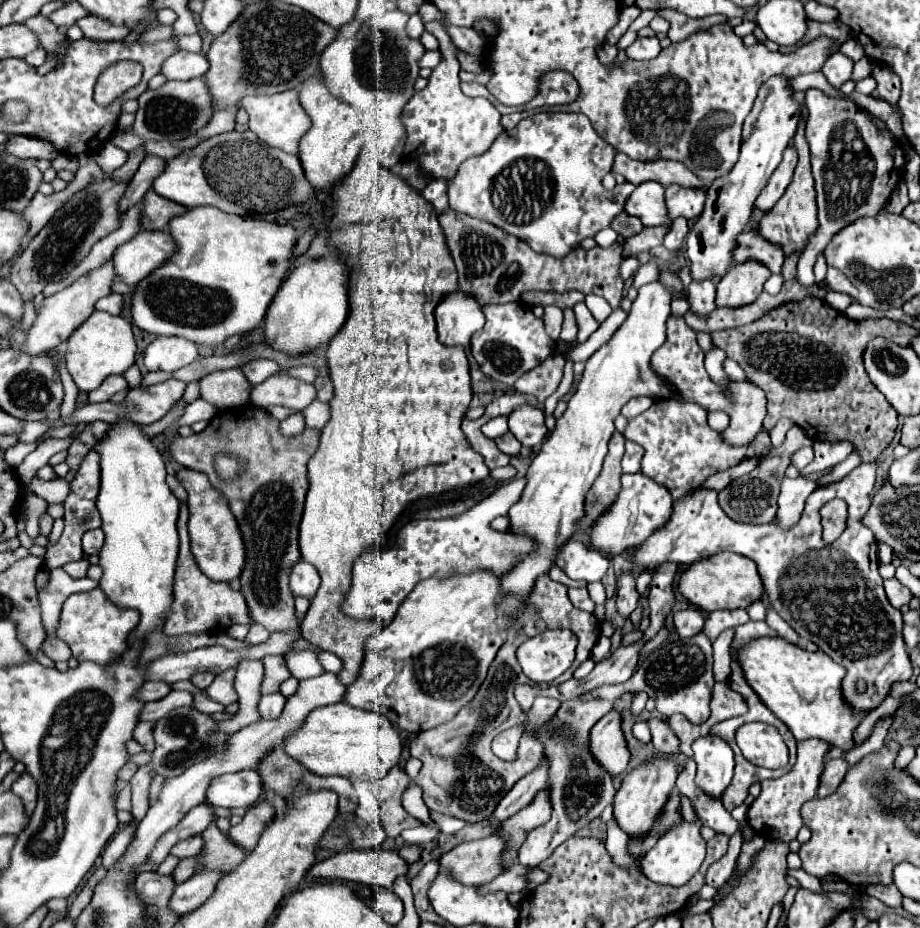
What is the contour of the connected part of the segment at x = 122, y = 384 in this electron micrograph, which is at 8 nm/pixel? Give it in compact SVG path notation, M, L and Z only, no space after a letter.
M109 376L109 378L105 378L103 380L103 384L97 388L97 390L93 390L93 392L89 392L89 402L107 402L107 400L111 400L117 392L123 392L123 390L127 390L127 382L125 382L125 378L123 376Z

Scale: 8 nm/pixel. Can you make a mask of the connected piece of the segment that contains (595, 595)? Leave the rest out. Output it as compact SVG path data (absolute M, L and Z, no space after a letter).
M601 582L589 584L589 586L587 586L587 590L589 590L591 600L593 600L597 606L603 606L603 604L605 604L605 588L603 588L603 584L601 584Z

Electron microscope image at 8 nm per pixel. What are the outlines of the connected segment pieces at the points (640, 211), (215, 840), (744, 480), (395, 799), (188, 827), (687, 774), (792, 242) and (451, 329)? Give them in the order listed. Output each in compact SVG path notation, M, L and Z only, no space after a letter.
M643 182L639 184L633 194L625 202L625 212L629 216L637 216L643 226L659 226L667 224L671 226L671 220L667 220L665 204L663 204L663 192L665 188L657 182Z
M215 822L201 836L205 840L203 870L219 868L223 872L233 872L243 862L243 858L247 856L241 846L237 846L229 836L219 832Z
M793 426L789 432L787 432L787 440L779 446L779 448L773 448L773 452L763 458L759 462L759 466L733 480L729 486L725 486L721 492L719 492L719 506L727 512L727 516L735 522L743 522L743 524L769 524L771 520L775 520L775 512L777 512L777 496L779 496L779 484L785 476L785 470L789 466L789 458L805 446L812 446L814 440L811 440L802 428Z
M393 766L385 778L369 782L369 784L371 784L371 794L375 794L379 802L377 816L381 818L381 824L389 838L401 836L403 830L419 828L419 824L423 826L423 822L411 816L401 804L401 798L405 790L411 786L411 780L407 774L403 774L399 766Z
M199 804L199 806L191 808L191 810L187 812L187 816L185 816L171 832L167 832L167 834L159 840L159 844L155 846L149 862L161 864L161 862L165 860L165 856L169 854L169 850L173 848L173 844L177 844L177 842L183 840L183 838L201 834L213 820L215 820L215 812L213 812L211 806Z
M691 760L685 764L685 768L681 770L681 774L677 778L677 790L691 800L693 810L699 816L703 826L709 826L715 832L723 832L723 834L729 834L729 836L735 834L737 820L731 818L731 814L723 808L719 798L705 794L695 784L695 764Z
M805 122L799 124L797 128L797 134L793 138L793 144L797 148L797 154L799 154L799 162L797 162L797 168L795 168L795 174L793 174L793 180L791 184L787 186L787 192L781 196L781 200L775 204L775 208L763 216L761 224L759 224L759 234L779 246L785 254L785 258L789 258L791 254L803 254L811 236L817 232L817 204L815 204L815 188L813 188L813 176L811 176L811 164L809 164L809 146L805 142Z
M453 290L443 296L435 308L435 320L439 340L447 346L467 346L471 334L485 324L481 304L471 292L463 290Z

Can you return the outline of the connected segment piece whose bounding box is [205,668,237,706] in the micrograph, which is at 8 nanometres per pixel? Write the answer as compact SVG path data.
M235 668L221 672L219 676L215 676L215 684L211 684L211 688L207 688L205 692L209 694L209 698L225 706L231 702L237 702L237 692L233 690L233 678L235 678Z

